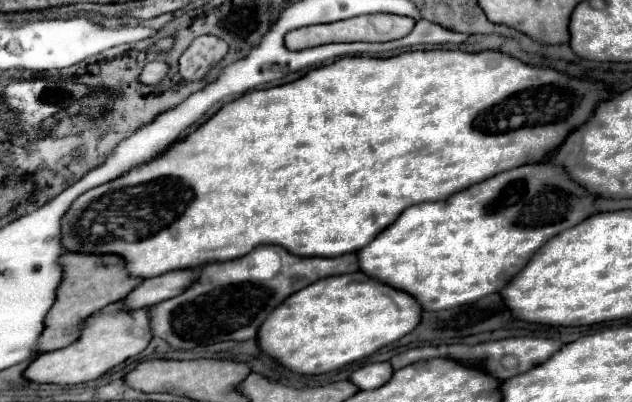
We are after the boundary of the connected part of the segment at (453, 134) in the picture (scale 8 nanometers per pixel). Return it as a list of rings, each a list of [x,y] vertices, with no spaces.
[[[410,51],[390,59],[342,57],[332,65],[308,71],[292,83],[250,91],[226,103],[196,131],[174,141],[166,153],[154,157],[154,161],[136,165],[130,173],[82,193],[82,197],[78,197],[62,217],[62,247],[66,253],[118,253],[118,257],[126,259],[126,273],[144,279],[164,275],[168,271],[202,267],[214,261],[224,263],[238,259],[258,245],[280,245],[298,257],[336,257],[342,253],[354,253],[368,245],[382,229],[392,225],[404,209],[416,203],[446,199],[452,193],[458,193],[496,173],[528,163],[540,163],[574,127],[588,121],[600,101],[606,101],[612,95],[614,93],[602,83],[578,81],[554,69],[536,69],[500,51],[482,51],[474,55],[464,51]]]

